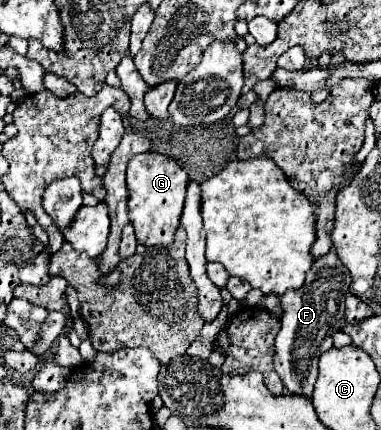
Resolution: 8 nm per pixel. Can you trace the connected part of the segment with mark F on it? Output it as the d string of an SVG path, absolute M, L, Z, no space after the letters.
M335 250L327 256L317 258L315 266L307 272L307 282L299 290L287 290L281 296L285 310L281 318L281 330L275 336L275 370L281 376L289 394L311 398L311 390L317 378L317 362L321 354L333 348L333 334L341 328L345 314L345 294L351 286L349 270L339 262Z

